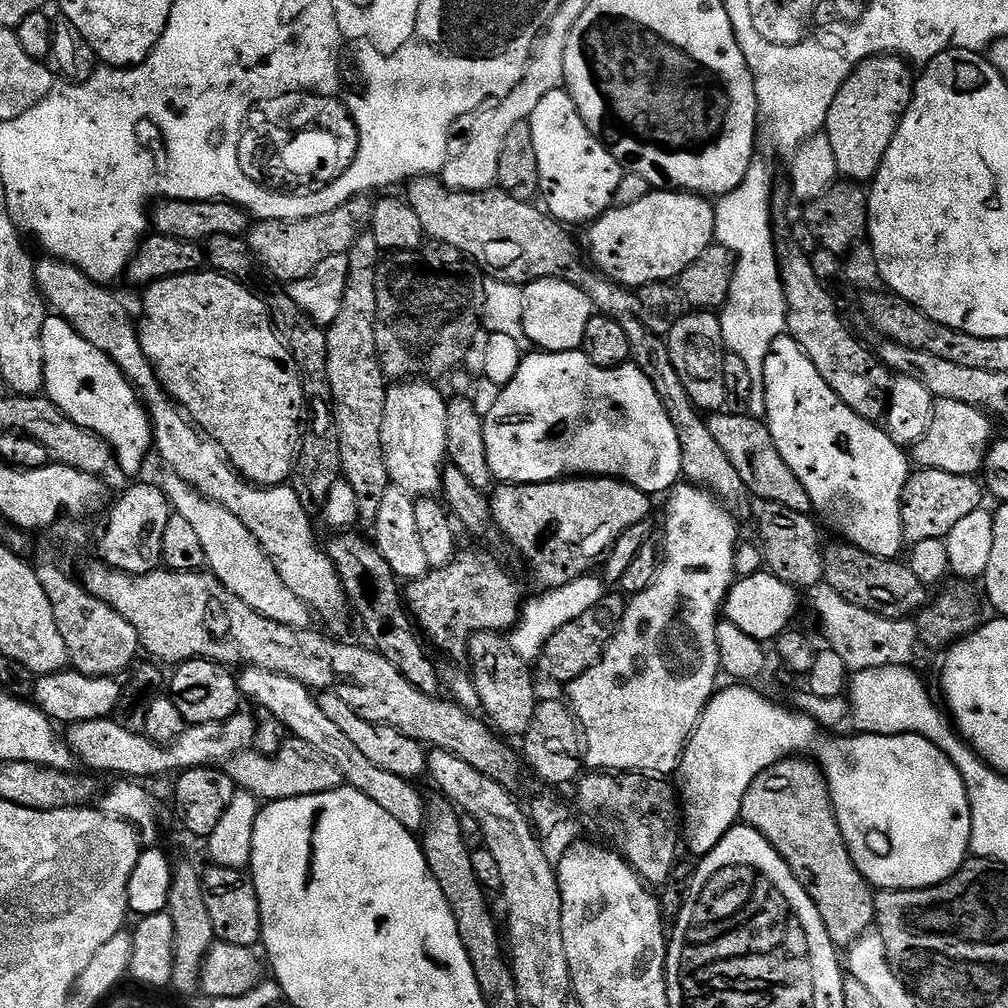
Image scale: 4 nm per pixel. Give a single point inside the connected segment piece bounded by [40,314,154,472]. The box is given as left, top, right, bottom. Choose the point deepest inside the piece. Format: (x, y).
(88, 386)

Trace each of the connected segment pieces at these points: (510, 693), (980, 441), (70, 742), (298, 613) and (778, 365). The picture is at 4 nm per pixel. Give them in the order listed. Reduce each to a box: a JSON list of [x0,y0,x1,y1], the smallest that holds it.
[[466,632,538,738],[911,400,994,476],[66,710,257,778],[158,474,309,628],[764,335,910,560]]

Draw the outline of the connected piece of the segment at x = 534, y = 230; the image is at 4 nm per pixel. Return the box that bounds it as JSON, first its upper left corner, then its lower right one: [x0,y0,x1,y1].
[407,176,750,510]

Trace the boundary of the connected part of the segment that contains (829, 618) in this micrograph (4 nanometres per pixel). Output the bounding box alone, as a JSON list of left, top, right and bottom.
[808,584,919,672]

